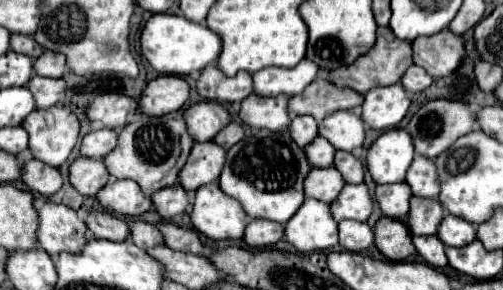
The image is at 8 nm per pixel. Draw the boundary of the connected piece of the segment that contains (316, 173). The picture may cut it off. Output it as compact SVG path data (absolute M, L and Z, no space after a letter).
M333 166L313 168L303 182L305 198L315 198L315 200L321 200L327 204L331 204L337 198L337 194L341 192L343 186L345 186L345 182L341 178L341 172L337 172L337 168L333 168Z

